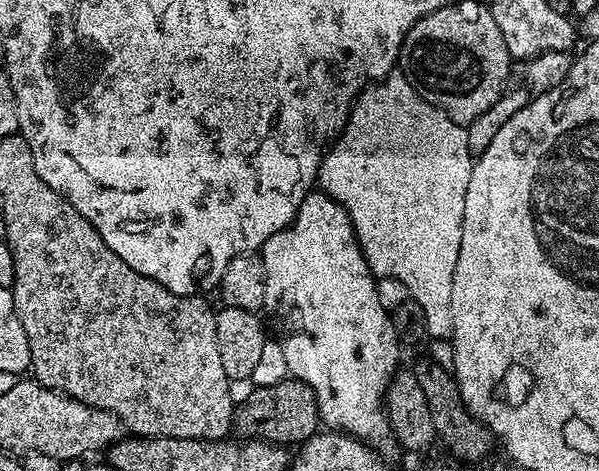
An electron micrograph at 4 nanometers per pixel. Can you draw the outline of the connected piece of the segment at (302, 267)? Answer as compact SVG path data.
M310 192L303 200L303 204L299 204L293 222L286 229L275 232L275 236L271 236L271 240L265 242L259 253L261 263L265 269L265 304L263 310L266 315L269 313L277 321L277 330L281 333L279 341L283 348L283 356L287 360L290 375L298 378L300 382L306 382L315 392L317 407L321 413L321 422L324 425L329 425L326 427L330 431L350 434L351 437L359 438L373 448L381 448L381 445L387 440L390 441L391 438L389 417L385 415L385 391L389 389L389 383L393 381L393 375L398 373L397 357L400 356L401 350L397 347L397 344L399 345L399 335L396 328L393 327L390 311L385 310L383 304L379 304L377 278L369 270L361 246L357 242L357 237L353 234L351 216L347 216L345 209L331 196L320 192Z

